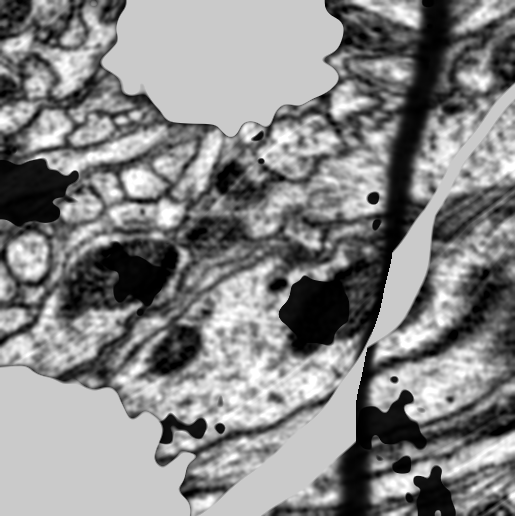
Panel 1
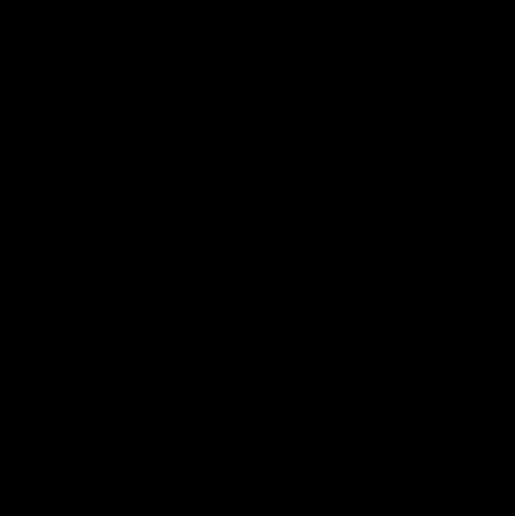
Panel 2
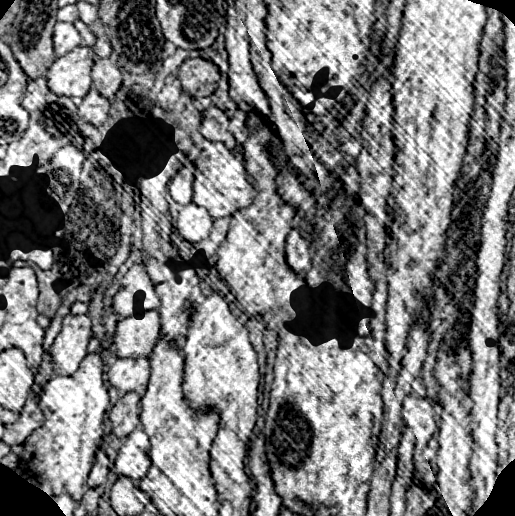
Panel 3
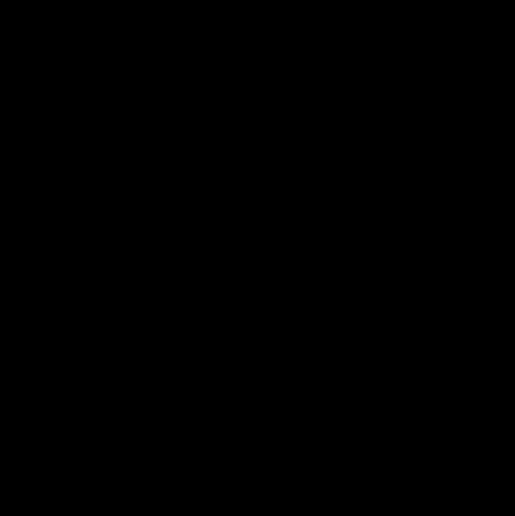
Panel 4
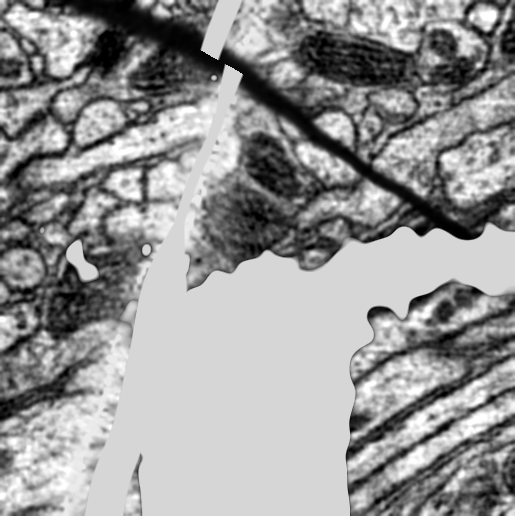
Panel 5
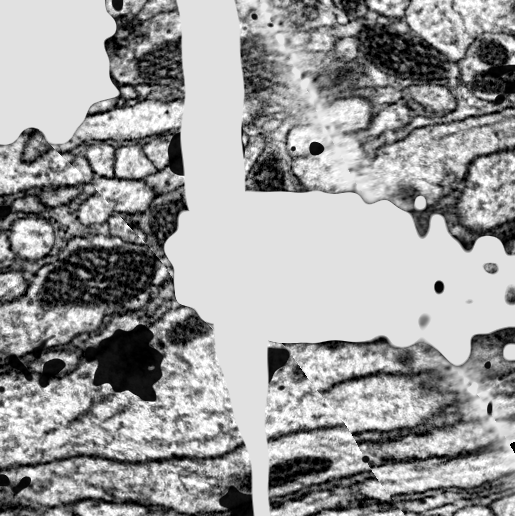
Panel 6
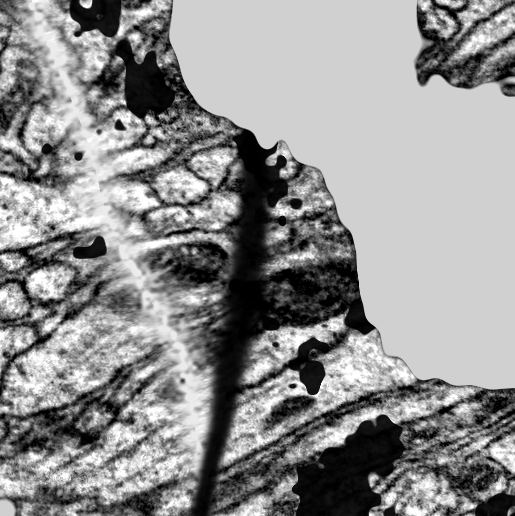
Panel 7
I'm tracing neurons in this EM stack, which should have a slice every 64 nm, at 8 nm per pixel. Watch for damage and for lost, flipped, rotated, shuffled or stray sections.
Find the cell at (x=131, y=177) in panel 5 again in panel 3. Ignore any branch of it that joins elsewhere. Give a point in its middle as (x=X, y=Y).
(x=128, y=375)

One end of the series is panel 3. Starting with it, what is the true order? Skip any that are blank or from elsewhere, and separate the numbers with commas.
3, 7, 1, 6, 5

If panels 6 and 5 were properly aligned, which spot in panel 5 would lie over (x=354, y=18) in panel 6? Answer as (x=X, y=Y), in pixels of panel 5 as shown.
(x=292, y=33)

